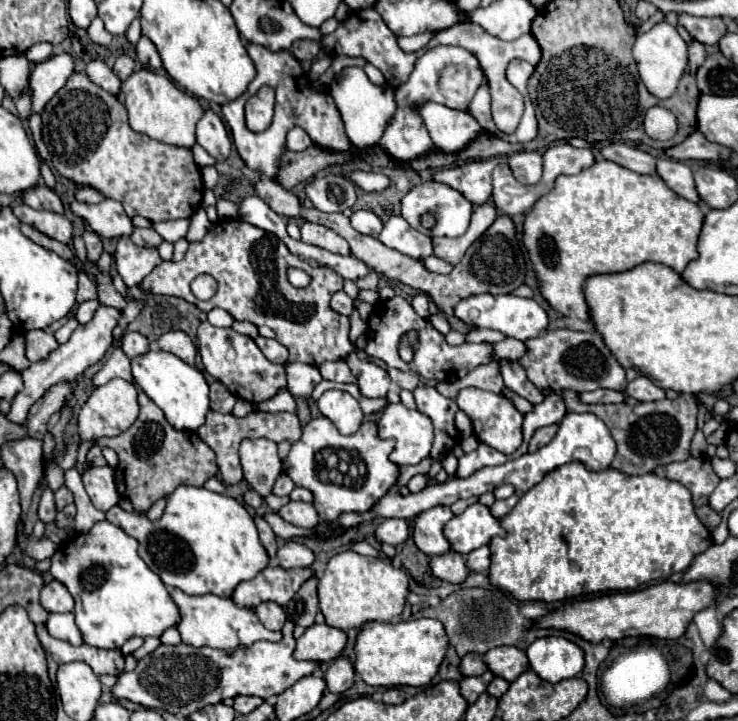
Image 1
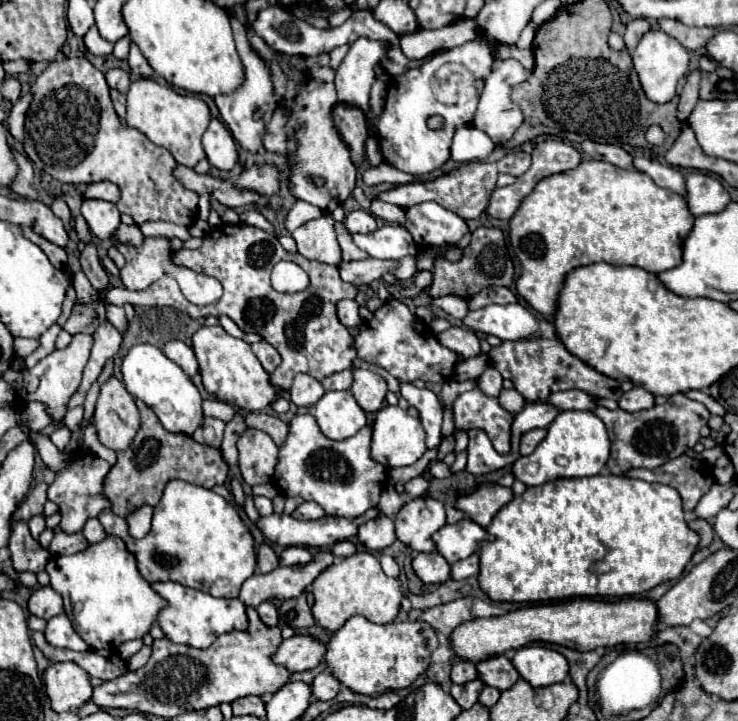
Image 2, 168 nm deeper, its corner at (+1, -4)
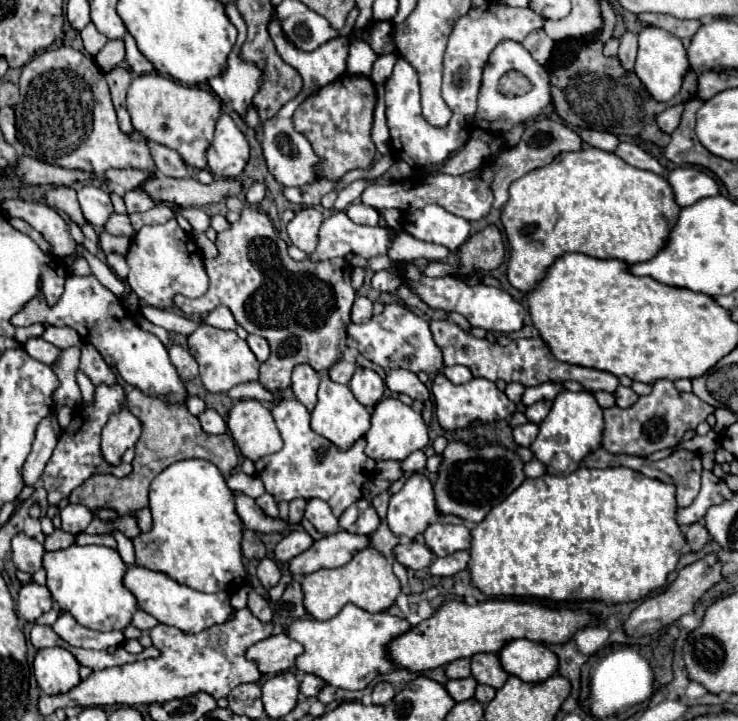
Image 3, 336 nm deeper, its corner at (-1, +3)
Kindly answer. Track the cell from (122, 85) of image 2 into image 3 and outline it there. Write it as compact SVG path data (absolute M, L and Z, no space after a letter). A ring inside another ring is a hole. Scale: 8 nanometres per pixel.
M115 66L111 72L105 74L107 84L111 88L111 98L113 98L113 106L119 108L121 104L125 104L125 94L127 88L131 84L131 72L123 66Z

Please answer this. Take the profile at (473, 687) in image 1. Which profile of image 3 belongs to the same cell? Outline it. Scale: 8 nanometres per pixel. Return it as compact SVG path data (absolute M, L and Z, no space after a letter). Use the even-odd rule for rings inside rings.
M469 676L469 678L463 678L463 680L449 680L445 684L445 688L453 696L455 702L463 702L463 700L473 698L475 688L477 688L477 682L475 682L473 676Z

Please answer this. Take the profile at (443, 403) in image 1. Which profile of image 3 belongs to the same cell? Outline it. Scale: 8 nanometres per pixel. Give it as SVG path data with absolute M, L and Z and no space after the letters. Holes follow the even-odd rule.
M391 370L387 372L387 388L395 394L407 394L411 396L413 400L427 400L431 394L427 390L427 386L417 378L417 374L409 372L409 370Z

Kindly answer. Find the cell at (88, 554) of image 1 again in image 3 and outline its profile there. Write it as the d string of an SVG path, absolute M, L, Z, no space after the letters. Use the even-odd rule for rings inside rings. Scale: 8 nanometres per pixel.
M71 546L57 552L45 552L43 568L47 570L47 588L53 600L85 628L99 632L125 630L139 610L135 596L123 584L127 564L115 548Z

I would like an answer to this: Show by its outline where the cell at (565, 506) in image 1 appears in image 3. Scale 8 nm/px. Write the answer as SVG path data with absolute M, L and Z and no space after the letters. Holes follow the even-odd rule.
M581 466L577 472L571 472L567 476L553 476L545 474L537 480L525 480L507 500L491 508L491 512L485 516L483 522L479 522L471 530L471 584L477 586L487 596L533 596L533 598L549 598L557 602L579 602L579 600L603 600L607 604L619 604L619 602L631 602L645 598L651 590L661 588L667 582L669 572L675 570L679 556L685 548L685 536L681 532L681 526L677 524L677 504L675 504L675 486L665 484L661 480L653 480L643 476L641 472L635 472L631 468L585 468Z

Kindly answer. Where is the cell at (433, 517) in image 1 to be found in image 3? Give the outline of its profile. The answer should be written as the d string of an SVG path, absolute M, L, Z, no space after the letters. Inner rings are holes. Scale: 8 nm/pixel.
M411 474L405 486L391 496L387 524L395 536L417 540L439 516L433 484L423 474Z

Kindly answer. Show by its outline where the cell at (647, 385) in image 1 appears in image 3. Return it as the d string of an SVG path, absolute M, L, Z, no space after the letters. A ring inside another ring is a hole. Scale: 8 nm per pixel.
M619 386L617 392L615 392L615 400L617 400L617 406L619 408L629 408L637 402L637 394L631 390L631 388L625 388L625 386Z

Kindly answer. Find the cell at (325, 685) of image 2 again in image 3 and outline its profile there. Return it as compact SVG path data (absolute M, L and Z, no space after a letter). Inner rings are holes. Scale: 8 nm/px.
M305 674L303 680L301 680L301 694L309 696L309 698L311 698L311 696L317 696L323 686L325 686L325 680L321 680L319 676Z

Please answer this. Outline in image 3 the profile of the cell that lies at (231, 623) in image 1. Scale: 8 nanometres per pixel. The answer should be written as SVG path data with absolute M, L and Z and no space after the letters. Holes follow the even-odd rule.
M129 566L123 582L135 594L141 610L155 616L161 624L175 626L183 632L207 630L213 624L223 624L223 622L231 620L231 616L235 614L235 608L229 604L227 592L215 592L215 594L197 592L185 584L171 580L171 576L167 576L163 572L153 572L153 570L141 568L141 566Z

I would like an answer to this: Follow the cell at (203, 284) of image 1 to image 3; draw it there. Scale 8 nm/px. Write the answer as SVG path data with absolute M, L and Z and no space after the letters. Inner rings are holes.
M175 220L157 226L143 226L127 252L129 288L149 306L171 308L173 296L183 294L187 298L199 298L209 288L209 276L203 266L203 256L193 238L183 232Z

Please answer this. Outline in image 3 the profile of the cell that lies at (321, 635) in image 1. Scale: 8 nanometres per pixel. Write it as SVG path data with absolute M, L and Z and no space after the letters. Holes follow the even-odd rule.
M285 632L279 636L269 636L247 650L247 658L259 664L263 674L287 672L295 666L295 656L303 654L303 646L297 640L291 640Z

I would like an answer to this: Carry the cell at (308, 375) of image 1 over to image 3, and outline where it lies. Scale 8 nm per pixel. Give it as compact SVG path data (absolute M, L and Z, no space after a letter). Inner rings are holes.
M299 364L293 372L293 394L295 398L307 408L313 410L317 404L317 388L319 388L319 374L309 364Z

